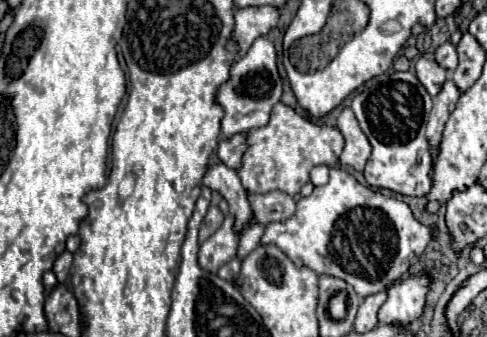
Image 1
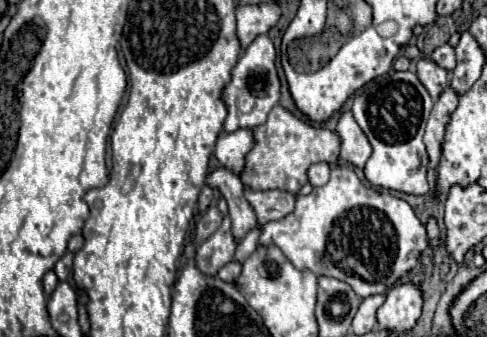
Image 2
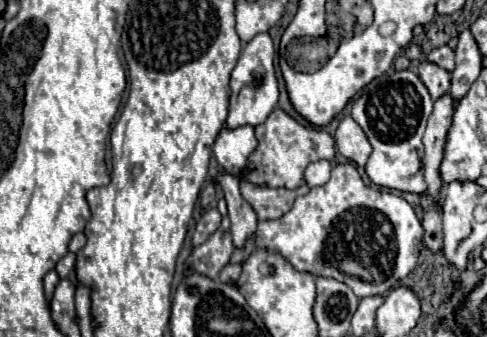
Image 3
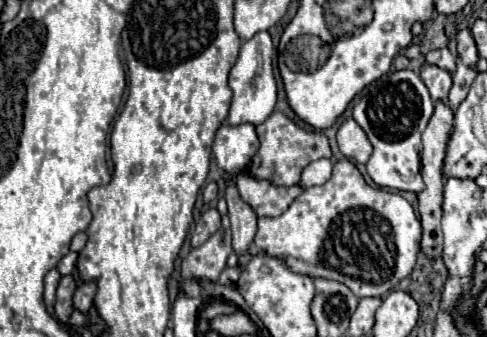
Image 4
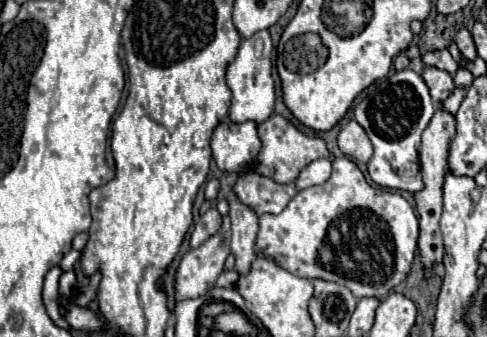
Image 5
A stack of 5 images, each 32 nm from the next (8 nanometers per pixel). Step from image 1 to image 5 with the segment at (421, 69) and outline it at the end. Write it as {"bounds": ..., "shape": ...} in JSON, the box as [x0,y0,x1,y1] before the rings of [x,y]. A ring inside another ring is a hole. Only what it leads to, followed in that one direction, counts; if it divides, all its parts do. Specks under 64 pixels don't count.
{"bounds":[422,68,454,104],"shape":[[[424,68],[422,72],[422,78],[426,82],[426,86],[430,88],[430,96],[436,104],[444,102],[452,90],[454,90],[454,82],[452,82],[452,76],[444,70],[438,70],[438,68]]]}

